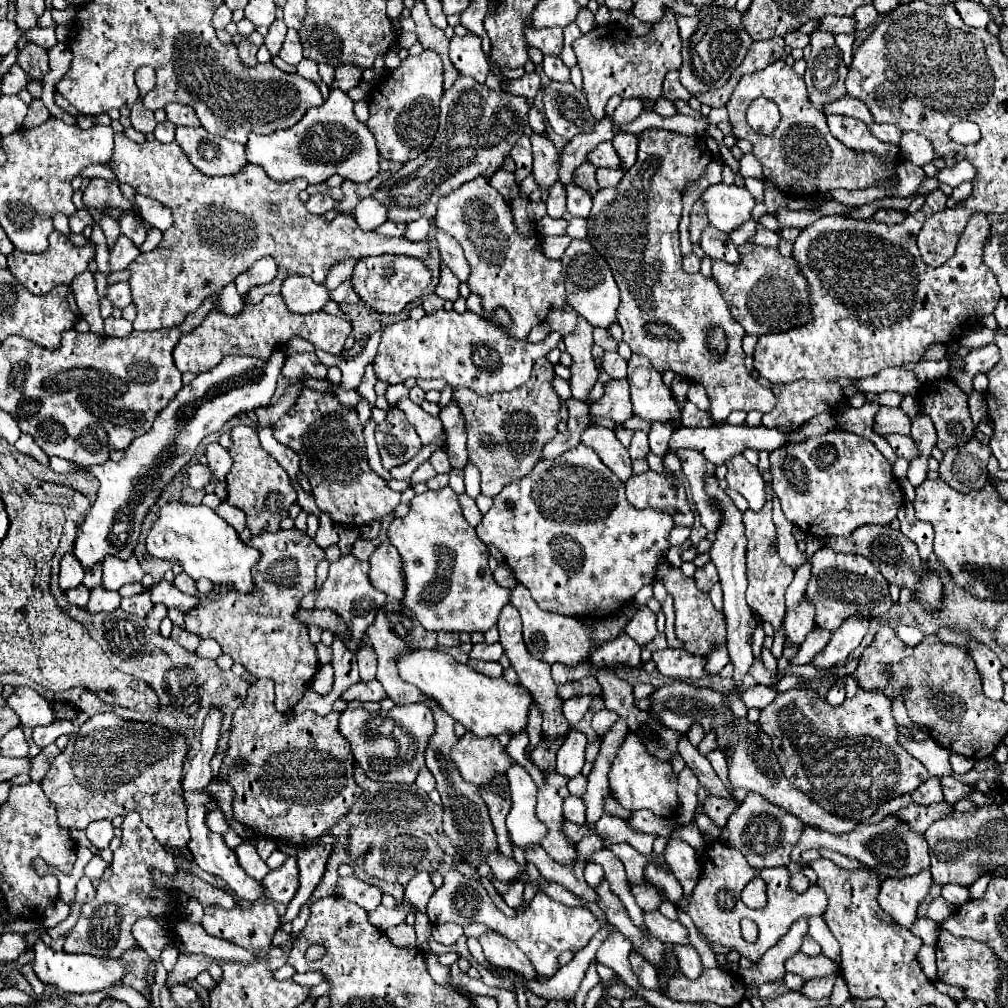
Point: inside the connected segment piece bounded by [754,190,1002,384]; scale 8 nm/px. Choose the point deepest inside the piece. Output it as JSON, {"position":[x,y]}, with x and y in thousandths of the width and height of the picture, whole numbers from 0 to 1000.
{"position":[869,302]}

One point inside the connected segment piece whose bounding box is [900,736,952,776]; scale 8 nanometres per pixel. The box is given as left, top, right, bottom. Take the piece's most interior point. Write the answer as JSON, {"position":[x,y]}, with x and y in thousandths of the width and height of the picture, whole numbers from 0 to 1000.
{"position":[928,751]}

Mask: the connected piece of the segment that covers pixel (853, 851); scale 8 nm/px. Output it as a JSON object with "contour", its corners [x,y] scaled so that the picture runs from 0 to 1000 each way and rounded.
{"contour":[[[879,810],[875,815],[871,817],[853,817],[851,823],[843,825],[843,827],[835,827],[835,829],[827,829],[823,825],[817,823],[808,823],[808,819],[798,819],[796,831],[792,833],[792,837],[788,839],[784,851],[788,855],[794,855],[794,847],[796,843],[813,843],[813,841],[823,841],[823,843],[831,843],[833,847],[839,847],[843,851],[849,851],[865,861],[875,859],[875,865],[881,871],[899,871],[905,867],[911,867],[915,863],[923,861],[923,851],[921,851],[921,839],[919,833],[915,831],[915,827],[907,827],[903,825],[903,821],[897,815],[891,815],[889,812]]]}

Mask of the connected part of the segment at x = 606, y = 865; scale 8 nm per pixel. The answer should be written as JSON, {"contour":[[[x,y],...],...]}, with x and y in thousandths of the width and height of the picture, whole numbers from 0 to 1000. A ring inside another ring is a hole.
{"contour":[[[599,843],[599,845],[589,845],[581,851],[581,855],[589,855],[589,857],[595,857],[599,861],[599,867],[605,875],[605,881],[611,885],[611,889],[619,895],[625,911],[629,913],[631,919],[635,919],[637,923],[641,923],[639,919],[639,913],[637,913],[637,901],[629,895],[629,889],[625,885],[625,879],[623,879],[623,873],[621,873],[621,865],[619,865],[619,857],[605,845],[605,843]]]}

